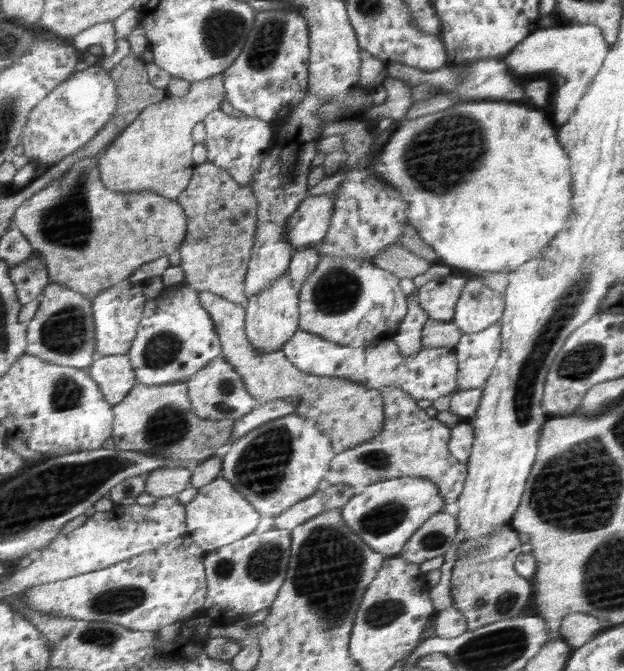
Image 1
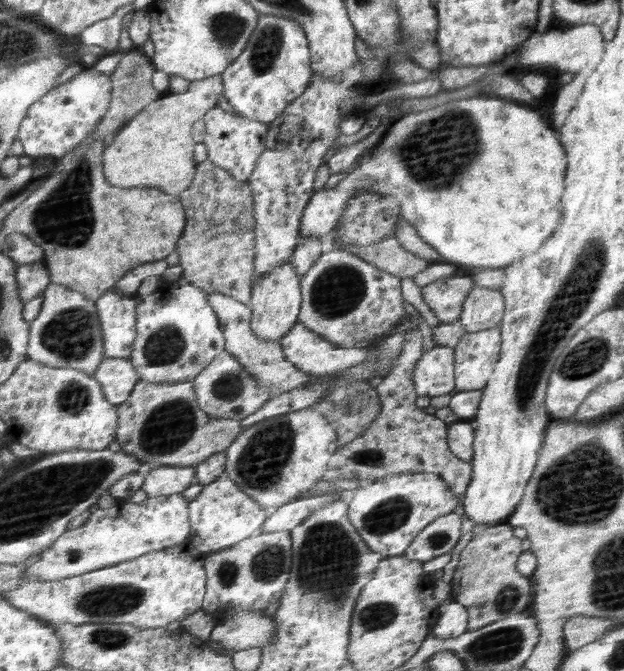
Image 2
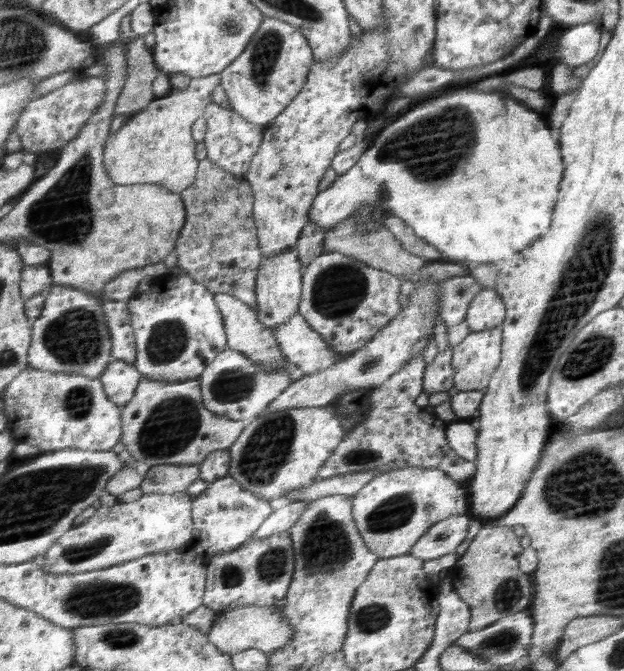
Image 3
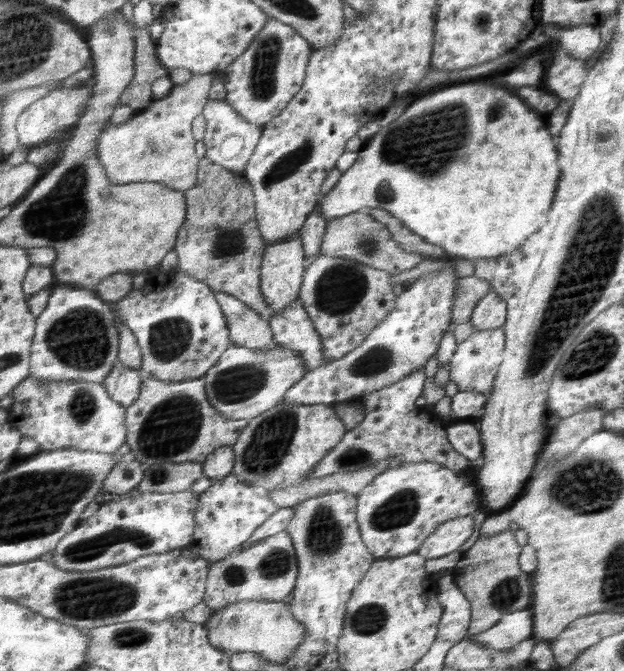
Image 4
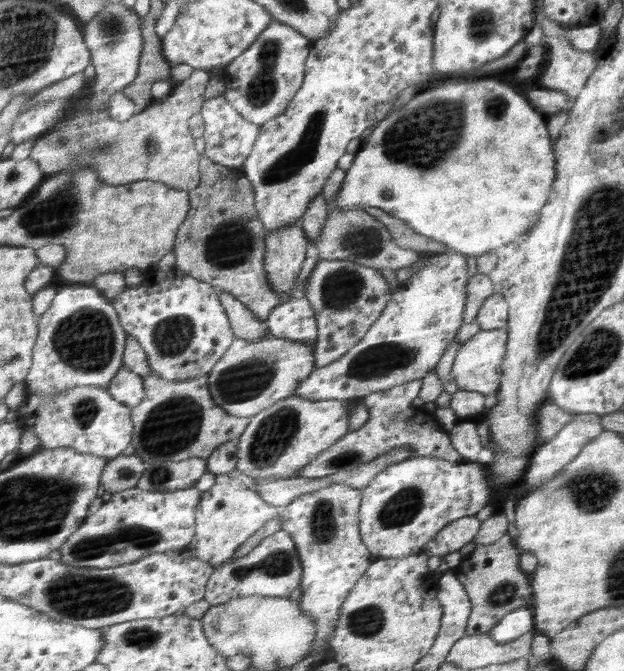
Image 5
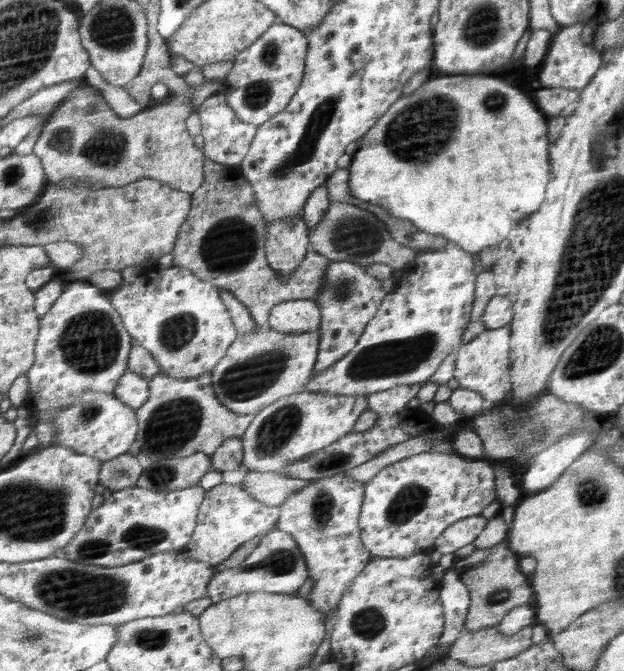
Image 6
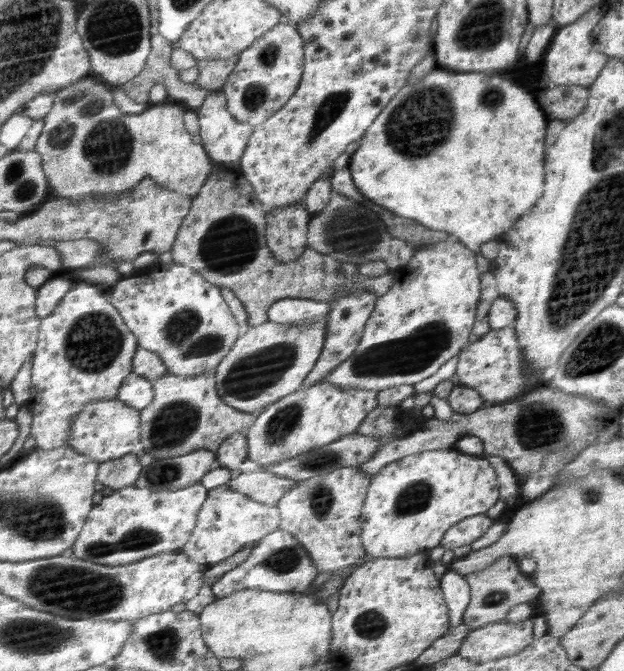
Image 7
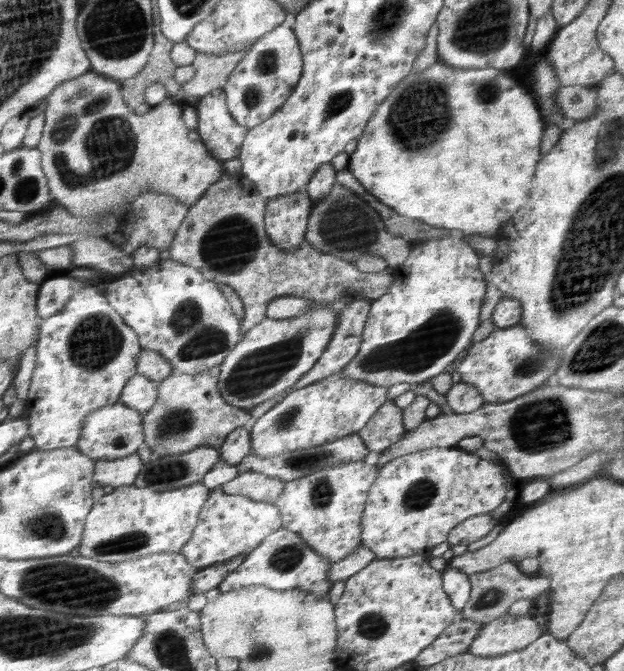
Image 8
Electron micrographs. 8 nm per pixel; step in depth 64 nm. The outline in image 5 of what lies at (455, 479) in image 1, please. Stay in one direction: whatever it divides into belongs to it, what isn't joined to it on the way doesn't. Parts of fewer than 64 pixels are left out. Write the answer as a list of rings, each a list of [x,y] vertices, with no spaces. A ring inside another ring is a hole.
[[[412,380],[399,384],[387,391],[373,392],[361,398],[371,415],[362,428],[348,431],[338,443],[328,447],[322,454],[316,456],[314,461],[304,466],[298,476],[304,478],[319,479],[335,475],[340,471],[351,471],[360,465],[370,463],[371,460],[380,458],[380,455],[387,454],[387,451],[395,450],[396,447],[410,447],[410,457],[433,456],[440,457],[448,462],[464,463],[462,454],[450,444],[448,434],[440,430],[440,426],[434,424],[418,424],[420,420],[412,420],[416,416],[416,410],[412,408],[412,400],[418,398],[418,390],[422,386],[422,380]]]

